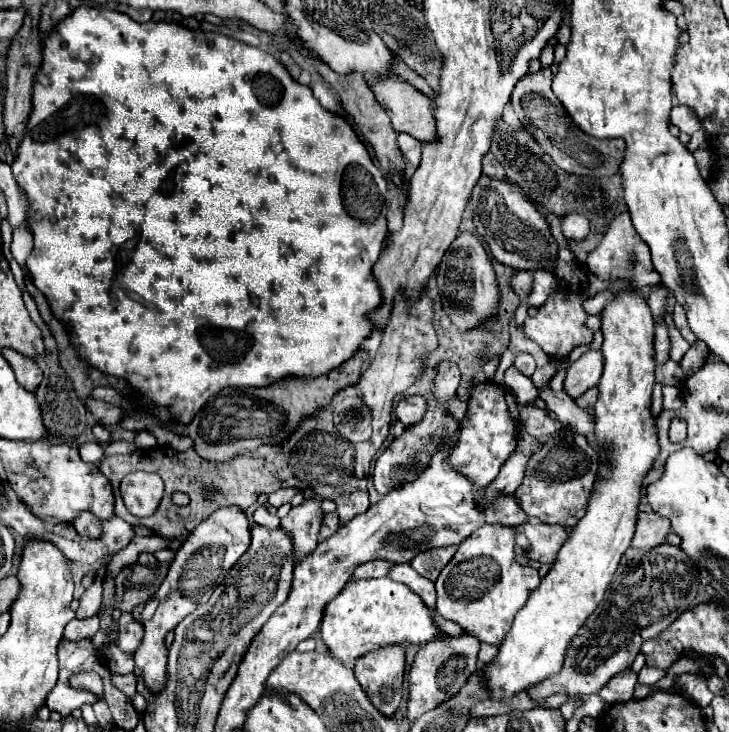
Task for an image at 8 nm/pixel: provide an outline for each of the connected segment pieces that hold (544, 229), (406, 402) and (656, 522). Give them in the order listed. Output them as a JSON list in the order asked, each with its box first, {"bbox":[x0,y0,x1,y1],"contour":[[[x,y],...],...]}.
[{"bbox":[472,175,558,271],"contour":[[[482,175],[480,183],[482,191],[472,193],[472,201],[476,205],[474,225],[476,225],[476,237],[488,243],[492,257],[520,271],[536,271],[536,269],[554,271],[558,245],[552,239],[544,215],[534,207],[534,203],[530,203],[524,197],[522,189],[516,183],[504,183],[486,175]]]},{"bbox":[396,395,428,425],"contour":[[[412,395],[408,399],[402,399],[396,405],[396,417],[404,425],[414,425],[414,423],[422,421],[426,411],[428,411],[428,403],[426,403],[426,399],[422,395]]]},{"bbox":[632,513,672,549],"contour":[[[640,513],[638,517],[638,527],[632,539],[632,547],[636,549],[652,549],[656,545],[662,545],[668,537],[668,533],[672,531],[670,521],[664,519],[658,513]]]}]

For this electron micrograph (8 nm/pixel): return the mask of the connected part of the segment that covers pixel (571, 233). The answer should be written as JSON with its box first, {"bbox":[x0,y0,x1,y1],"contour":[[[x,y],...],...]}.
{"bbox":[562,213,590,241],"contour":[[[568,213],[562,217],[562,233],[568,241],[582,241],[590,233],[590,223],[584,215]]]}

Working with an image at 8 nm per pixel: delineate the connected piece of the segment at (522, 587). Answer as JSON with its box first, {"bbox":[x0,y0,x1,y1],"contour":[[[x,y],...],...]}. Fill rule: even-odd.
{"bbox":[436,525,540,645],"contour":[[[484,525],[476,529],[464,543],[460,543],[452,561],[436,579],[436,609],[444,619],[456,621],[468,633],[484,643],[500,645],[510,631],[512,619],[524,607],[530,591],[540,585],[538,569],[514,561],[514,545],[518,531],[504,531],[504,527]]]}

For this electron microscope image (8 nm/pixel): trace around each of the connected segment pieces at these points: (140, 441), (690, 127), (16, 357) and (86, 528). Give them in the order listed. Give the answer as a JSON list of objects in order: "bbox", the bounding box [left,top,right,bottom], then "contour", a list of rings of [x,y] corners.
[{"bbox":[134,431,158,449],"contour":[[[146,431],[136,433],[136,441],[134,441],[134,443],[136,443],[138,447],[142,447],[142,449],[154,449],[154,447],[158,447],[156,437],[150,435],[150,433],[146,433]]]},{"bbox":[670,105,700,135],"contour":[[[676,105],[672,107],[672,113],[670,113],[670,123],[676,125],[680,131],[692,135],[694,131],[700,129],[700,119],[696,119],[696,113],[686,107],[686,105]]]},{"bbox":[2,349,42,391],"contour":[[[2,349],[2,355],[4,355],[4,359],[10,363],[10,367],[14,369],[18,383],[20,383],[22,387],[26,387],[26,389],[36,391],[36,387],[38,387],[40,381],[42,381],[42,371],[40,371],[40,367],[36,365],[36,361],[32,361],[30,357],[20,355],[20,353],[14,351],[14,349]]]},{"bbox":[72,513,102,539],"contour":[[[84,513],[80,515],[80,519],[72,521],[72,525],[76,527],[78,535],[80,537],[86,537],[86,539],[98,539],[100,533],[102,533],[102,525],[100,525],[100,519],[96,519],[96,515],[92,513]]]}]

